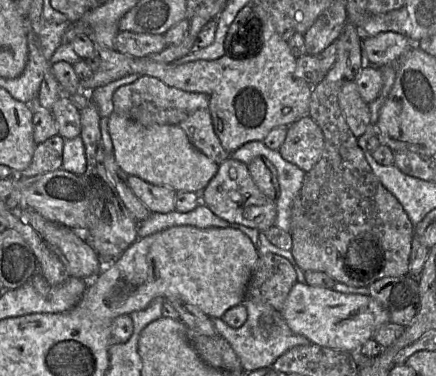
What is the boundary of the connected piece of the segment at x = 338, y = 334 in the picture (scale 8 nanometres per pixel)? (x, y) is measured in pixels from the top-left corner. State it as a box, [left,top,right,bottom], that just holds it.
[280,281,389,352]

